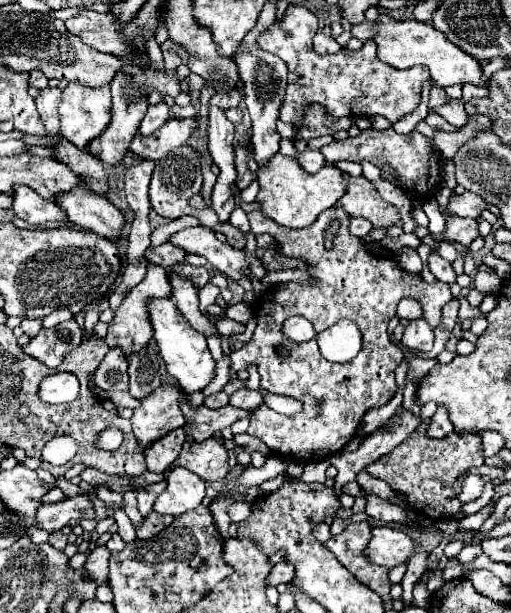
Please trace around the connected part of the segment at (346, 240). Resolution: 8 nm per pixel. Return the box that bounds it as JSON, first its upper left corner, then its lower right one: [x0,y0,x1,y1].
[231,206,453,462]

